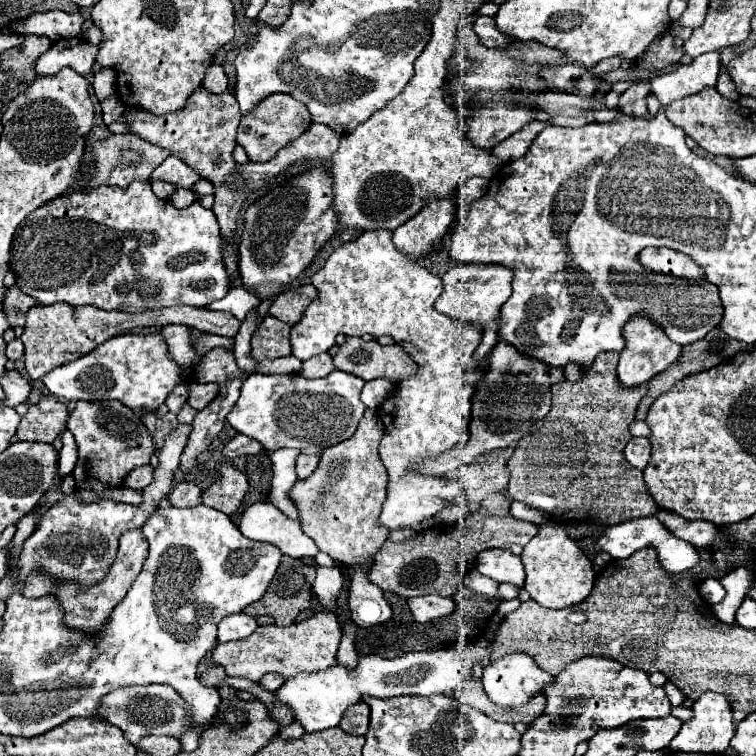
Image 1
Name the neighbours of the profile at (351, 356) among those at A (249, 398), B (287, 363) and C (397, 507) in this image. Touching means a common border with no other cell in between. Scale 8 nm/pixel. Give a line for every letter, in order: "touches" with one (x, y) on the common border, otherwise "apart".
A: touches (351, 374)
B: apart
C: touches (411, 358)

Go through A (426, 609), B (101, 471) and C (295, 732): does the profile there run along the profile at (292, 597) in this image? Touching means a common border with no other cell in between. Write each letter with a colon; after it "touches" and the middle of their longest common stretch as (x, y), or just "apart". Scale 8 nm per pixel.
A: apart
B: apart
C: apart

